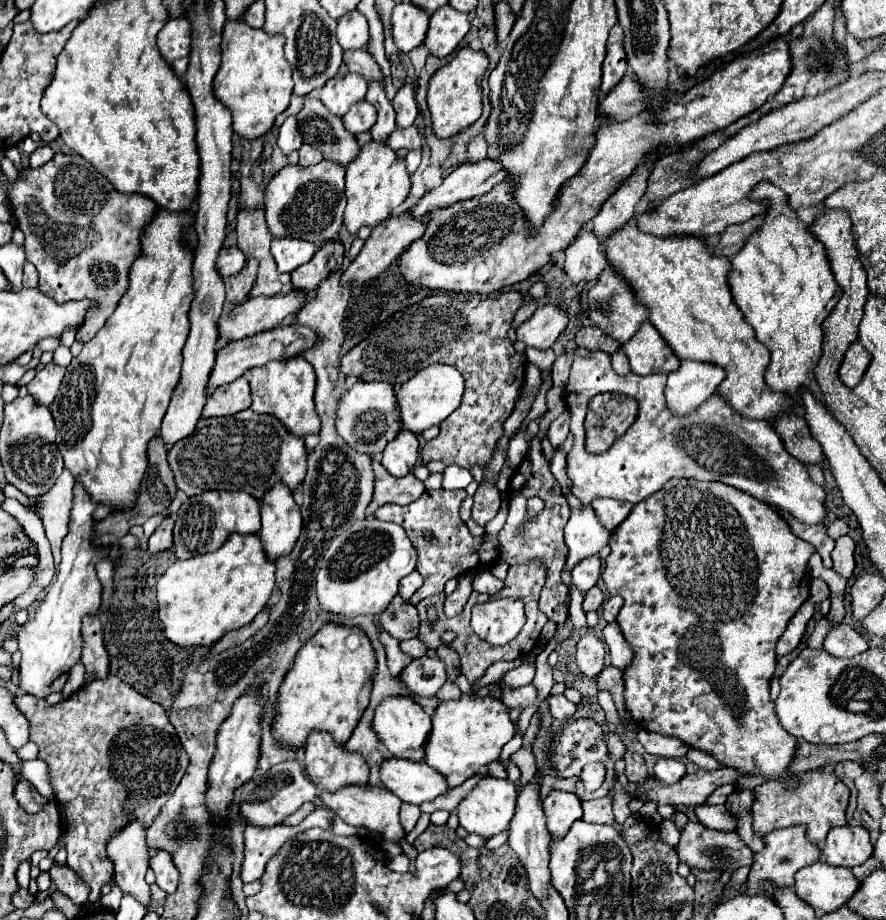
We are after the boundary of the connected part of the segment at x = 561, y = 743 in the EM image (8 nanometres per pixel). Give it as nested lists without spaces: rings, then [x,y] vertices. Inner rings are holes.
[[[577,719],[577,721],[569,721],[561,731],[559,731],[559,737],[553,741],[553,761],[555,761],[555,769],[559,771],[559,777],[575,777],[577,779],[577,797],[579,799],[597,799],[597,797],[605,797],[609,787],[611,787],[611,779],[613,779],[613,763],[605,763],[609,761],[609,753],[607,753],[607,745],[605,745],[605,739],[603,739],[603,733],[601,733],[601,727],[591,721],[591,719]],[[589,761],[599,761],[607,767],[607,779],[605,783],[589,793],[585,791],[583,787],[583,781],[581,781],[581,771],[583,767],[589,763]]]

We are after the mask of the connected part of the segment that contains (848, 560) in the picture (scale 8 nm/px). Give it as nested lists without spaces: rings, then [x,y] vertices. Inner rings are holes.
[[[843,535],[843,537],[835,539],[835,549],[831,553],[833,569],[837,573],[841,573],[843,577],[851,577],[851,573],[853,573],[853,567],[855,567],[853,551],[855,551],[855,543],[849,535]]]

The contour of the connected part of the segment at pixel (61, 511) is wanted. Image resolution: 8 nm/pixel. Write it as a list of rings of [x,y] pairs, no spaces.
[[[63,469],[57,483],[53,485],[53,489],[49,493],[43,495],[43,499],[29,499],[9,483],[3,487],[3,493],[7,497],[17,499],[25,507],[33,505],[35,511],[39,513],[47,539],[51,543],[56,568],[61,561],[61,539],[67,533],[67,523],[69,523],[69,509],[71,509],[71,499],[73,499],[71,491],[73,491],[73,475],[67,469]]]

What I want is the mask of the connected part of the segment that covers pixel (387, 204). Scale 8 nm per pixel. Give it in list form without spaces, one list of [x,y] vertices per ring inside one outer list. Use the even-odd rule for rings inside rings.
[[[369,141],[367,145],[361,147],[361,151],[357,153],[357,157],[347,165],[347,175],[345,175],[345,195],[347,195],[347,207],[345,207],[345,227],[349,229],[349,233],[357,235],[357,231],[367,225],[367,227],[377,227],[381,221],[385,221],[385,217],[391,215],[391,211],[395,207],[399,207],[407,193],[409,193],[409,173],[405,169],[405,159],[399,159],[397,153],[393,149],[389,149],[387,143],[377,143],[377,141]]]

